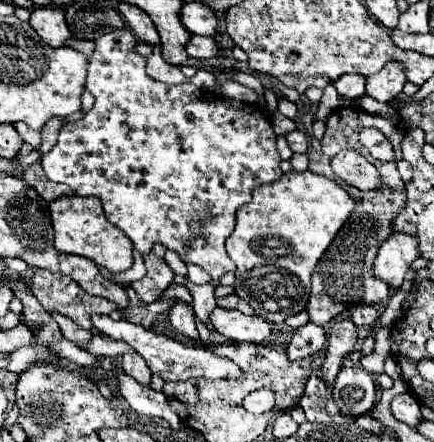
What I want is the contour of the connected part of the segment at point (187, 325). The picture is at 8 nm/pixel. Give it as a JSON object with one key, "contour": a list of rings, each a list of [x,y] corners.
{"contour":[[[177,300],[169,310],[169,320],[175,332],[183,334],[189,342],[195,342],[199,338],[199,332],[195,328],[195,314],[191,310],[191,304]]]}

